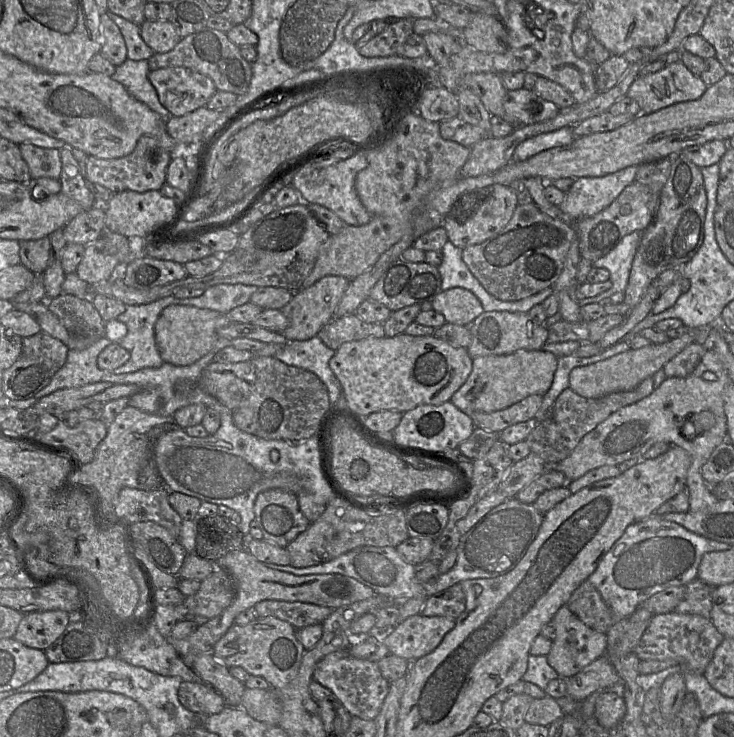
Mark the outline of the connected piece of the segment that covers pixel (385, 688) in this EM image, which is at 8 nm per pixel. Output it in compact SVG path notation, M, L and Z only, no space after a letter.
M348 650L325 656L313 673L313 680L328 688L351 716L374 720L388 694L390 683L380 673L378 663L351 656Z

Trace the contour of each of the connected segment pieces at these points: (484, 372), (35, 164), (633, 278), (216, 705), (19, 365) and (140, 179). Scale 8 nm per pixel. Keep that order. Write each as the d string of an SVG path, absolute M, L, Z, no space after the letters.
M518 350L514 353L507 354L507 355L491 355L491 356L480 356L476 357L473 359L472 362L472 371L467 378L466 382L453 394L453 396L450 399L450 402L454 404L459 410L464 412L465 414L469 415L471 417L472 413L474 412L485 412L485 413L490 413L490 412L495 412L498 410L505 409L521 400L524 398L530 396L530 395L541 395L544 396L545 393L550 389L553 379L554 379L554 374L557 369L558 365L558 357L556 357L553 353L545 351L545 350Z
M26 143L20 144L19 149L33 179L47 177L59 180L62 169L60 150Z
M677 157L661 190L653 220L641 232L641 240L624 291L624 302L631 309L638 305L658 274L669 269L681 270L698 252L704 240L706 208L707 195L701 168L687 158Z
M183 681L177 696L181 705L197 716L218 714L226 706L223 697L206 683Z
M45 332L23 338L22 353L16 362L3 371L3 392L12 400L24 400L35 396L49 384L53 376L67 360L69 348L62 341Z
M144 135L138 140L134 151L129 155L116 159L101 159L89 155L86 168L88 177L93 183L102 185L114 194L127 190L160 191L166 184L166 171L171 159L171 153L160 145L157 138Z

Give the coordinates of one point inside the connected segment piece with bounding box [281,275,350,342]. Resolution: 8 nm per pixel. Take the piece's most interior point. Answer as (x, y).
(311, 308)

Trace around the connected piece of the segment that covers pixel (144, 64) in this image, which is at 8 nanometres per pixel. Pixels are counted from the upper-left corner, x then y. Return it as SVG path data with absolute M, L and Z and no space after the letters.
M126 59L116 67L111 78L121 83L138 101L146 104L167 122L172 114L159 102L155 88L148 79L150 71L148 60Z

